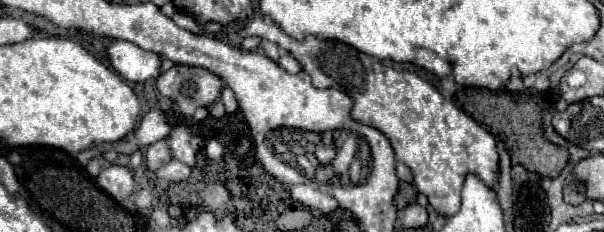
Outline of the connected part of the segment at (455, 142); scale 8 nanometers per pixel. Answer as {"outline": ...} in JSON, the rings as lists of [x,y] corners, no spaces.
{"outline":[[[259,16],[243,24],[241,36],[261,36],[293,54],[301,68],[313,78],[315,88],[337,88],[349,94],[353,98],[353,120],[373,126],[387,136],[397,160],[411,168],[417,190],[429,198],[429,204],[439,214],[457,214],[461,206],[461,186],[467,174],[477,174],[487,186],[493,186],[499,168],[495,138],[457,108],[453,100],[443,98],[433,84],[425,82],[415,72],[387,68],[377,58],[371,58],[339,40],[305,36],[299,42],[287,36],[279,24],[267,24]]]}

